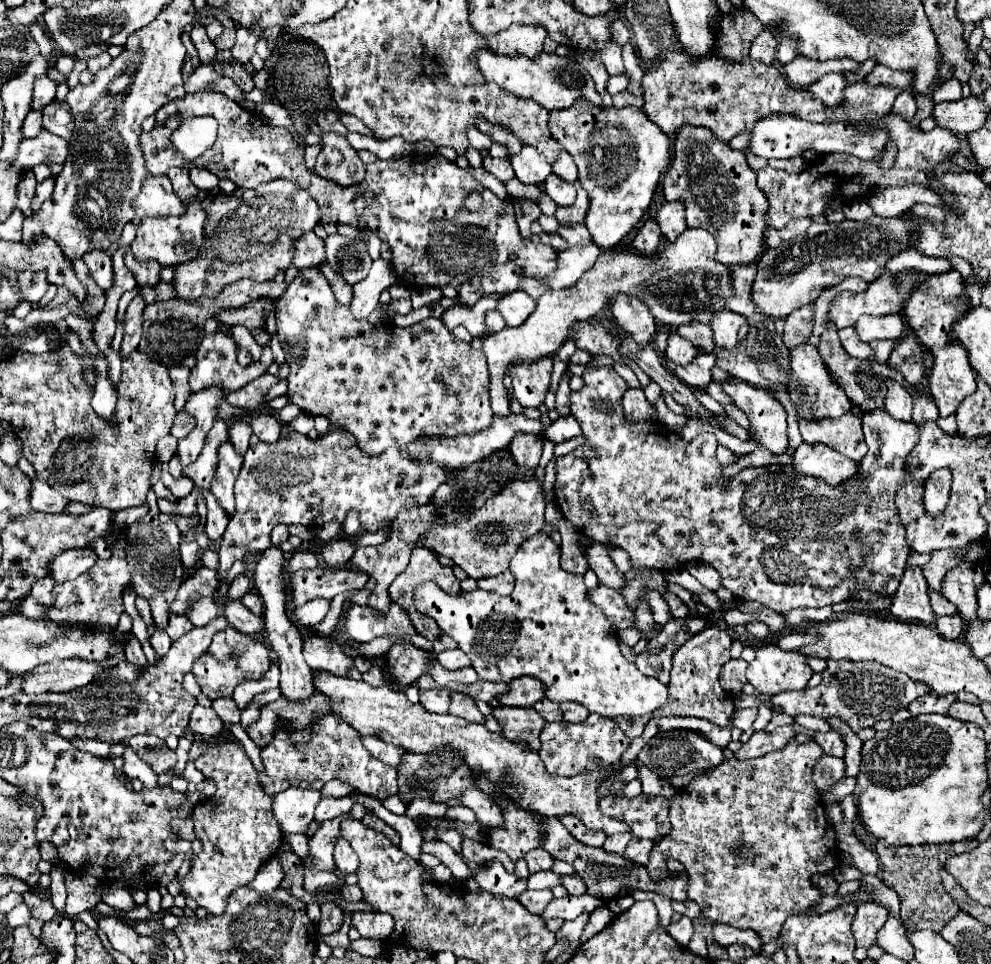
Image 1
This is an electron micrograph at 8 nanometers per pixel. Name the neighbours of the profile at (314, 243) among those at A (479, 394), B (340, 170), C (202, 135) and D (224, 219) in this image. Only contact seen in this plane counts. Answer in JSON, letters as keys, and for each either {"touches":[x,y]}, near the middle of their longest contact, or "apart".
{"A":{"touches":[311,266]},"B":"apart","C":"apart","D":{"touches":[295,242]}}

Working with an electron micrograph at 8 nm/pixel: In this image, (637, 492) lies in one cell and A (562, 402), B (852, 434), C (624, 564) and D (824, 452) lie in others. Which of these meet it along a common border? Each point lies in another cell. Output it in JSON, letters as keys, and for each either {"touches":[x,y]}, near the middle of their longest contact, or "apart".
{"A":{"touches":[569,402]},"B":{"touches":[866,439]},"C":{"touches":[626,554]},"D":{"touches":[824,479]}}

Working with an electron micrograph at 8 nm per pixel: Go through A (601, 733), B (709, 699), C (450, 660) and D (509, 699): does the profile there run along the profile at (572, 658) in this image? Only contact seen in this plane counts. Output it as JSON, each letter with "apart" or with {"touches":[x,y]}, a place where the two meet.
{"A":{"touches":[601,715]},"B":{"touches":[664,703]},"C":{"touches":[466,654]},"D":{"touches":[534,678]}}

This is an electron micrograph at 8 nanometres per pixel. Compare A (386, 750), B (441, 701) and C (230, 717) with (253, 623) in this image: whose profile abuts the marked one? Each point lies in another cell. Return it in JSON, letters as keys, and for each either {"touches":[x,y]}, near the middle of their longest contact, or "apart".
{"A":"apart","B":"apart","C":"apart"}

